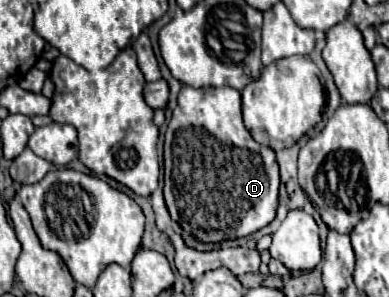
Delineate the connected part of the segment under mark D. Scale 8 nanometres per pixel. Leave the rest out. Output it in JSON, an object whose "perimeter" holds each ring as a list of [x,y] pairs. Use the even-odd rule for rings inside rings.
{"perimeter":[[[182,85],[164,135],[164,201],[170,217],[202,243],[242,239],[274,221],[278,187],[280,175],[274,151],[256,143],[242,123],[240,91],[232,87],[194,89]]]}

